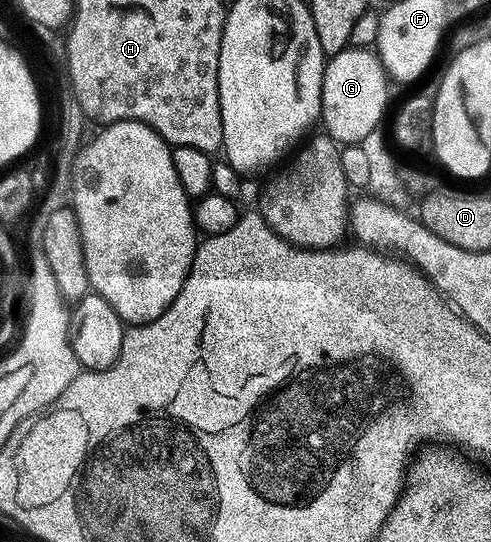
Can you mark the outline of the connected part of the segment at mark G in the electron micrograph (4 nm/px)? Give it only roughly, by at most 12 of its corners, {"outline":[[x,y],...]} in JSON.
{"outline":[[376,51],[328,57],[320,123],[341,146],[385,116],[389,75]]}

